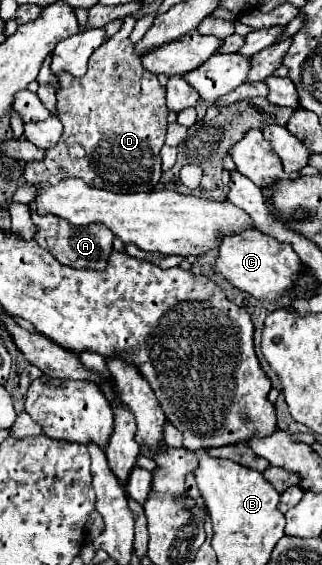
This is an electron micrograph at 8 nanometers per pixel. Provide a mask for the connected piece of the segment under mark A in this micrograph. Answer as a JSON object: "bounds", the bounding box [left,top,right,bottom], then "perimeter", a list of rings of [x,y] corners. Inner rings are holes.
{"bounds":[30,210,114,270],"perimeter":[[[30,210],[32,214],[32,224],[36,226],[34,240],[46,250],[56,256],[58,262],[70,268],[92,268],[92,270],[102,270],[106,268],[106,254],[112,252],[112,240],[114,234],[104,226],[104,224],[90,224],[90,226],[70,226],[70,222],[54,216],[54,214],[38,214],[36,210]]]}

